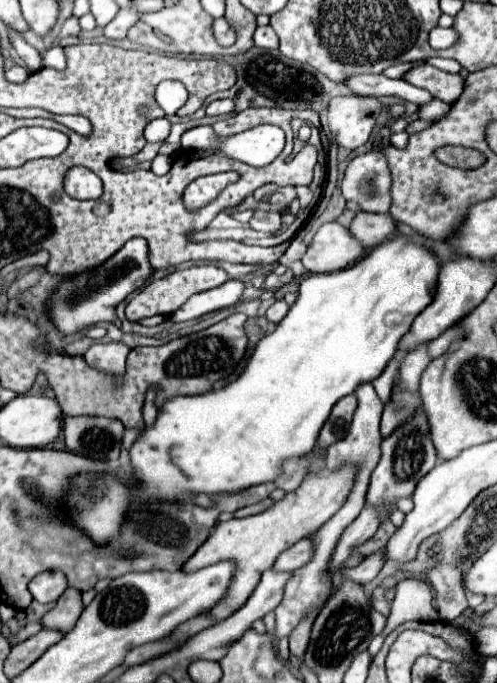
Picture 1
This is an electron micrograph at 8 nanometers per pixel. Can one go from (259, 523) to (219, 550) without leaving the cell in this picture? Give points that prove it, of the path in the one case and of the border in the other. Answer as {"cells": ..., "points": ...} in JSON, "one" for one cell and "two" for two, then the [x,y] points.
{"cells":"one","points":[[239,537]]}

